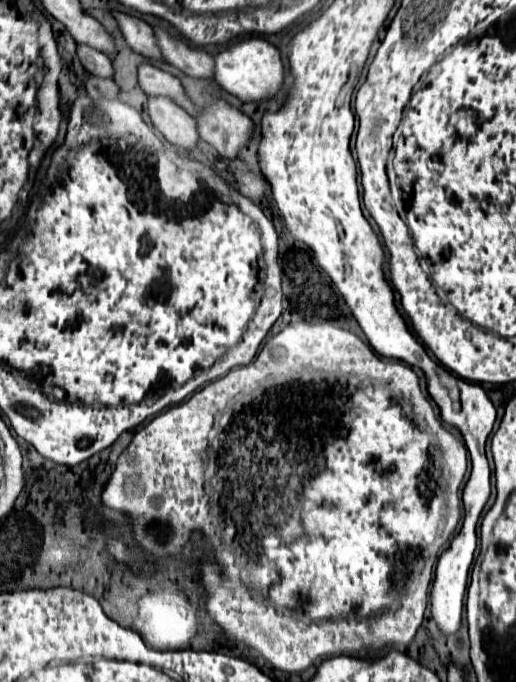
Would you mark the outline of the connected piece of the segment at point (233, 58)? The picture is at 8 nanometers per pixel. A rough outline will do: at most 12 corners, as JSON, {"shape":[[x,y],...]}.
{"shape":[[243,39],[215,55],[215,81],[243,103],[283,87],[281,51]]}

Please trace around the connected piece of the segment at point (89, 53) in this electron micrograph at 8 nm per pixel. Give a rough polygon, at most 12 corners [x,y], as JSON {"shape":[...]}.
{"shape":[[77,45],[77,55],[89,73],[113,79],[113,63],[91,47]]}

